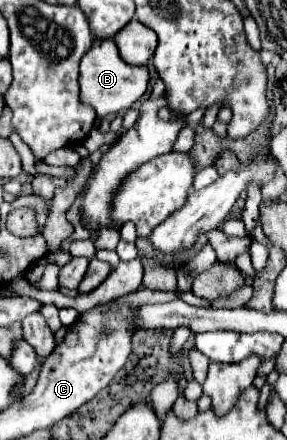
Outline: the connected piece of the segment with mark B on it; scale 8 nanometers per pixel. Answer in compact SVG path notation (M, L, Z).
M96 37L92 47L84 53L80 61L80 99L82 103L94 107L94 111L100 117L130 109L146 93L146 87L148 87L148 69L124 63L112 39Z

